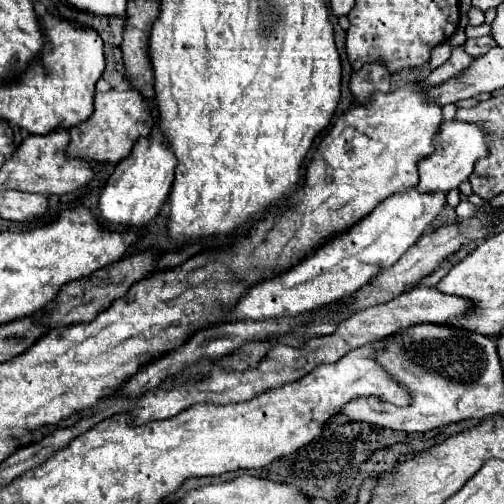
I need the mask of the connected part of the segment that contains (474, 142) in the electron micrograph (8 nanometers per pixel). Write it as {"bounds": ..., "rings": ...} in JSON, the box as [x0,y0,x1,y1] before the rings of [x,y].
{"bounds":[418,119,492,193],"rings":[[[458,119],[444,121],[440,133],[436,135],[436,151],[430,157],[422,159],[418,165],[418,171],[420,171],[418,189],[424,193],[456,189],[462,181],[466,181],[470,177],[474,163],[482,157],[488,157],[490,139],[492,139],[492,135],[482,125],[466,123],[466,121],[458,121]]]}

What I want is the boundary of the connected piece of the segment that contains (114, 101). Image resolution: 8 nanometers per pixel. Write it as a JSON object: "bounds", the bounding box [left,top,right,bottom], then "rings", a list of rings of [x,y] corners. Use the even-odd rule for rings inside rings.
{"bounds":[68,89,154,163],"rings":[[[110,89],[106,93],[96,93],[94,97],[94,115],[70,129],[70,145],[68,157],[90,159],[98,163],[120,163],[126,159],[140,137],[148,137],[154,129],[154,117],[150,103],[138,93],[138,89],[116,91]]]}

